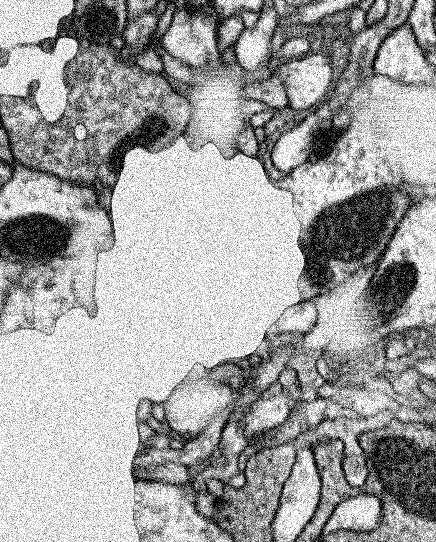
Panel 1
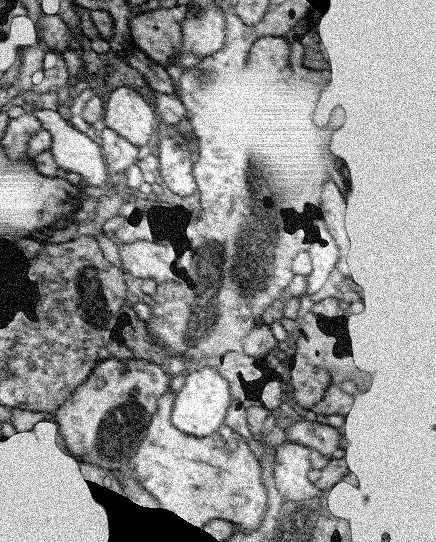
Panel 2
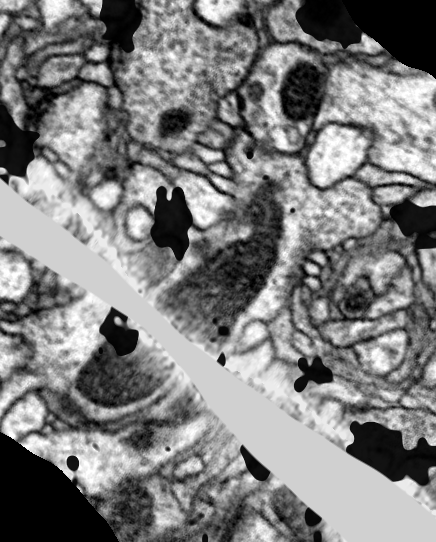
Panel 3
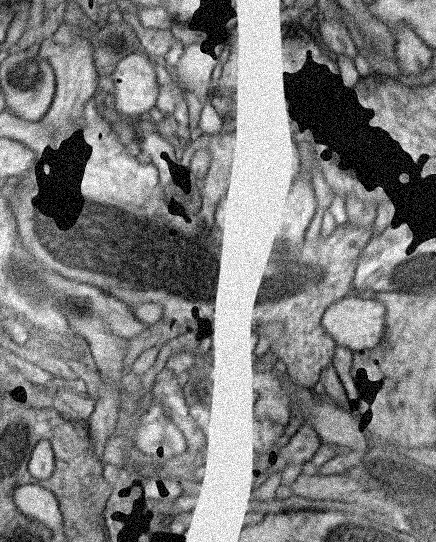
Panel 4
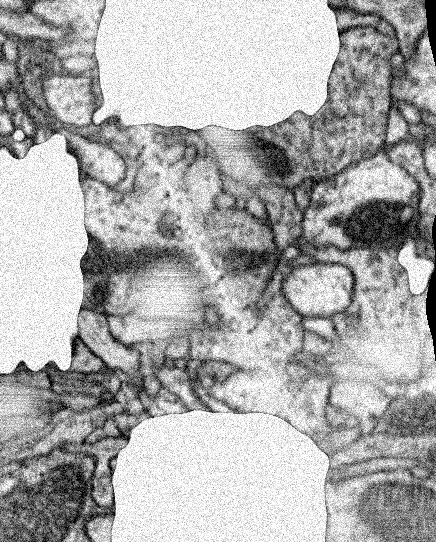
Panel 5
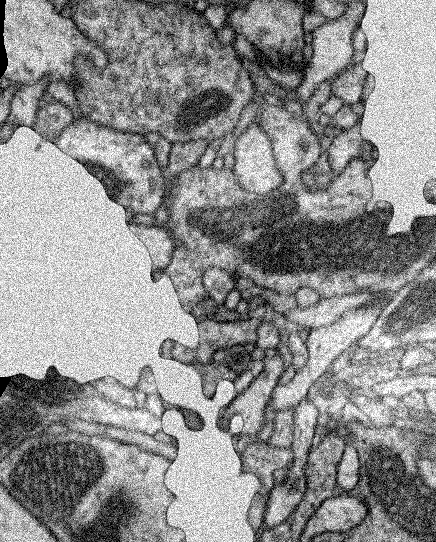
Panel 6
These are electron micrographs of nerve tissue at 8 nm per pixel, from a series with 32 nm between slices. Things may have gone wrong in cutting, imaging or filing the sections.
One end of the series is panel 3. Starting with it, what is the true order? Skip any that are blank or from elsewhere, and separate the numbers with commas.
3, 4, 6, 2, 5, 1

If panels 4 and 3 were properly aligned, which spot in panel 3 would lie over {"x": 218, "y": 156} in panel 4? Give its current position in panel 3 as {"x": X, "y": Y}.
{"x": 144, "y": 198}

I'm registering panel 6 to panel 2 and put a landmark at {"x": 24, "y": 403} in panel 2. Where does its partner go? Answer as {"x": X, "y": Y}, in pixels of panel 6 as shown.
{"x": 79, "y": 82}

